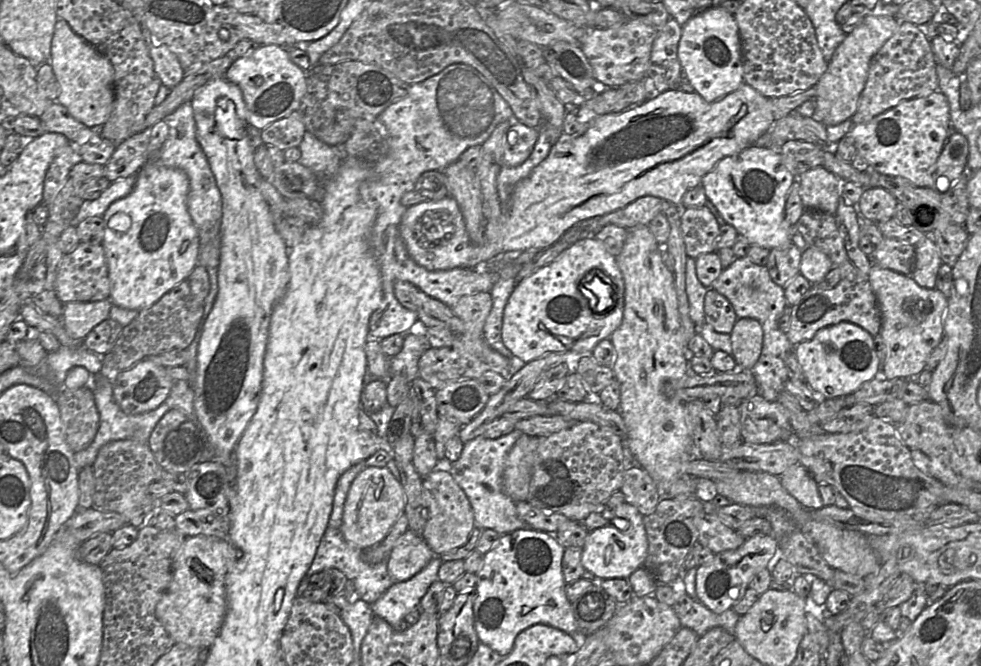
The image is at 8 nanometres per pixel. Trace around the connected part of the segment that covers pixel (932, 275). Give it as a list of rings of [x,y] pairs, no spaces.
[[[927,234],[915,245],[914,270],[911,276],[923,288],[936,288],[936,276],[941,264],[939,249],[931,235]]]

